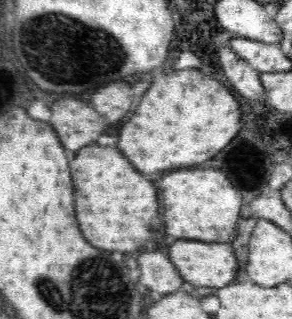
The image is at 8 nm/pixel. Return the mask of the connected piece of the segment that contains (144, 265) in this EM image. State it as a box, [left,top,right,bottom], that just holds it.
[136,249,185,295]

